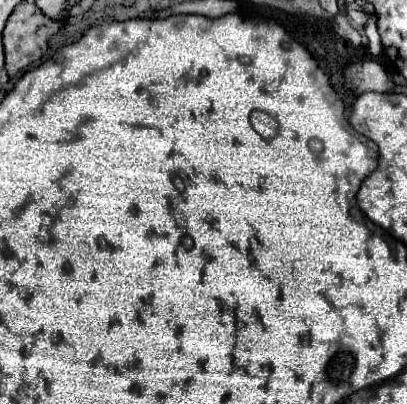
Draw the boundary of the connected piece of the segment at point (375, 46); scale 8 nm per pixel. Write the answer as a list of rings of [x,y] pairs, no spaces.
[[[369,20],[367,22],[367,26],[365,26],[365,36],[367,36],[367,40],[369,40],[369,52],[371,52],[371,56],[379,56],[381,52],[383,52],[383,48],[381,48],[381,38],[379,38],[379,32],[377,32],[377,26],[375,26],[375,20]]]

